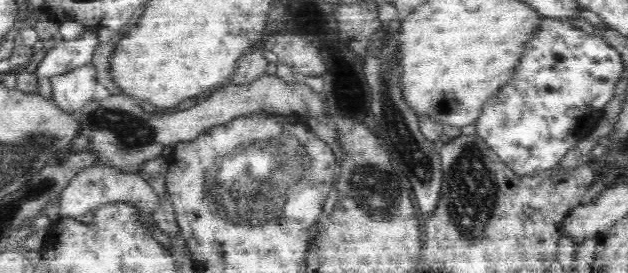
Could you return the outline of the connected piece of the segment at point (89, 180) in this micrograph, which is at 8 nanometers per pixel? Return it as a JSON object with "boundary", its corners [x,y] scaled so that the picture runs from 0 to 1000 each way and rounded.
{"boundary":[[[154,593],[123,634],[121,648],[104,685],[91,729],[96,799],[124,802],[140,773],[158,766],[161,751],[183,740],[212,747],[228,777],[237,780],[250,758],[255,711],[229,663],[221,634],[194,626],[186,601]]]}

